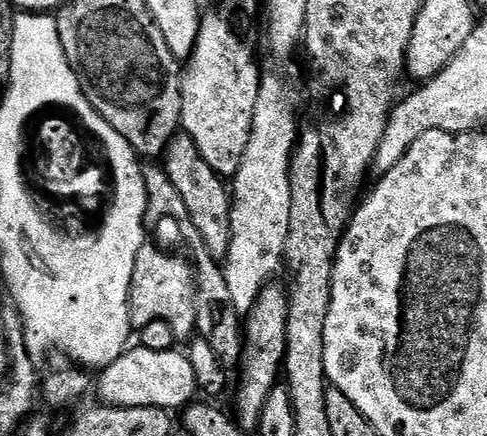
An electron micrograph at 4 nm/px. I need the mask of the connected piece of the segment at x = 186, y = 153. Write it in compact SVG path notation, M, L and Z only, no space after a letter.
M187 135L181 136L171 146L167 161L170 183L174 183L184 209L192 219L191 228L200 232L200 237L204 240L201 241L203 248L215 255L227 254L232 243L232 195L225 178L216 174L214 167L210 167L210 163L202 159L194 139Z

